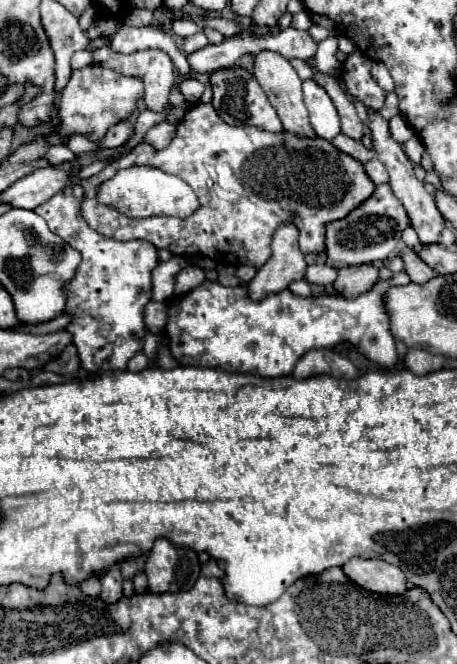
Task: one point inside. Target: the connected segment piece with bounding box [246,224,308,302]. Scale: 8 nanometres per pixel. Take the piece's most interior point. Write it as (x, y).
(286, 264)

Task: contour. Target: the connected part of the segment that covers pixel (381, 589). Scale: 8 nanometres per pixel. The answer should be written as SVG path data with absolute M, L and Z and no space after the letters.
M352 558L342 566L344 574L358 586L378 594L404 594L408 590L406 576L396 564L384 560Z

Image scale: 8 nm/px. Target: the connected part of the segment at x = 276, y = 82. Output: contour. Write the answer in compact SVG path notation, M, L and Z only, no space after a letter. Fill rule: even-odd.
M262 50L262 52L256 54L256 60L254 60L254 76L260 82L260 86L264 88L264 92L268 94L270 104L276 108L284 130L296 132L298 136L314 136L314 130L308 122L306 106L304 106L304 100L302 100L302 80L298 78L292 64L278 52Z

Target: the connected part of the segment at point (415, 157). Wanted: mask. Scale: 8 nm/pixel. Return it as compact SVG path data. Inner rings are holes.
M412 136L412 138L404 144L404 152L406 152L406 156L408 156L414 164L420 164L420 156L422 156L422 152L424 152L424 146L422 146L422 142L418 140L418 136Z

